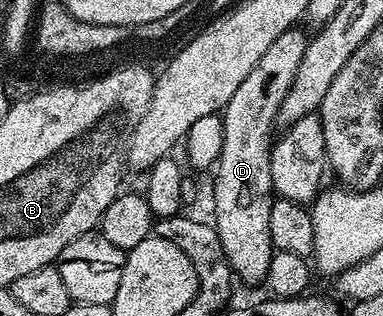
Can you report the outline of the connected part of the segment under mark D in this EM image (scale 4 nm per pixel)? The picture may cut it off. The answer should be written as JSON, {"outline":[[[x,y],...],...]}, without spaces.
{"outline":[[[300,27],[288,28],[267,50],[263,58],[255,62],[255,70],[243,78],[243,83],[235,94],[231,94],[231,102],[220,113],[223,130],[223,146],[215,165],[213,176],[213,216],[219,234],[219,242],[223,242],[223,250],[227,254],[227,262],[233,267],[233,275],[238,281],[246,280],[249,284],[260,285],[267,274],[267,266],[271,266],[274,254],[271,242],[271,206],[275,199],[271,182],[271,162],[269,153],[275,139],[277,115],[283,106],[283,98],[287,98],[287,90],[291,90],[291,82],[295,82],[295,72],[299,70],[299,62],[303,62],[307,36],[300,32]]]}

